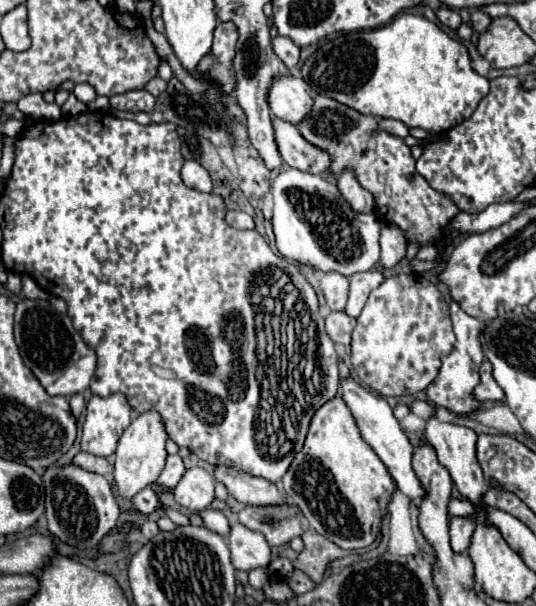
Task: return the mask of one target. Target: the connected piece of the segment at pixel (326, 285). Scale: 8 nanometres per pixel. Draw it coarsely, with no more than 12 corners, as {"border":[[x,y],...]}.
{"border":[[326,272],[320,280],[330,310],[344,310],[348,278]]}

